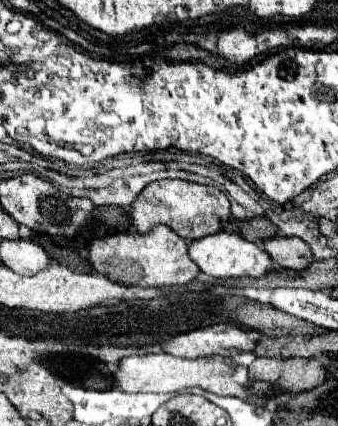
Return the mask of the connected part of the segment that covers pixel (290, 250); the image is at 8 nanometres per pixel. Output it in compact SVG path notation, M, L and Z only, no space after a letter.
M271 238L263 242L265 252L281 266L291 270L303 270L313 262L311 248L301 238Z

